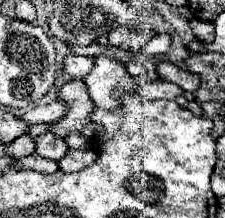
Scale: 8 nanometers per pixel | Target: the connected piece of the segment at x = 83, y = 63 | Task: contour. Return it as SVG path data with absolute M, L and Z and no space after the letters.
M67 56L65 58L65 72L69 78L77 78L77 80L85 80L85 76L91 72L93 68L93 60L85 58L85 56Z

